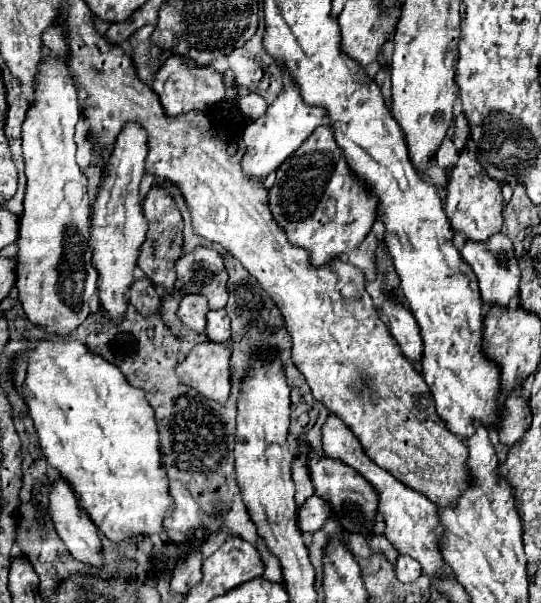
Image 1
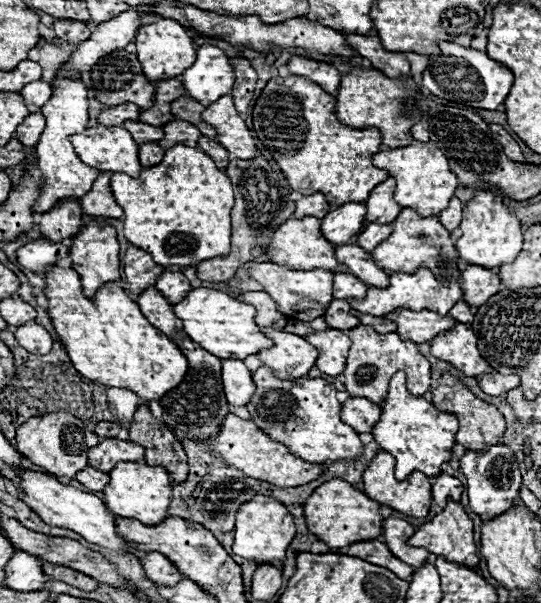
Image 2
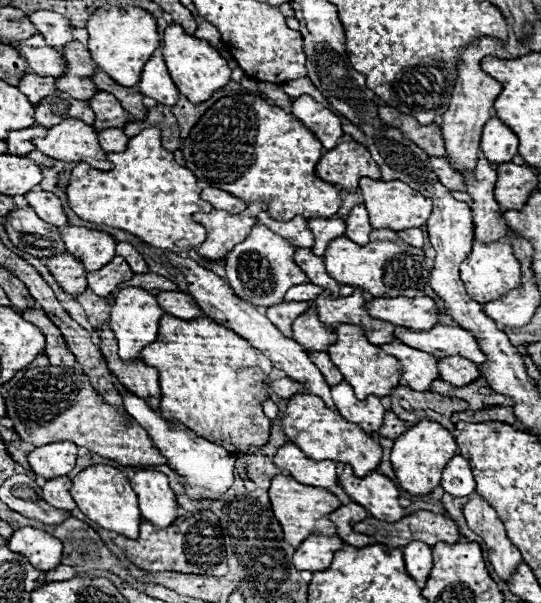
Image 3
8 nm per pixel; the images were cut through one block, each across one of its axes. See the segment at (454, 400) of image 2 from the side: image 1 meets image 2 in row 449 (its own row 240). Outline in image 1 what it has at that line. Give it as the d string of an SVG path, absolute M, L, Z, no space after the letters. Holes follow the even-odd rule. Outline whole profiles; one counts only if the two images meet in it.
M464 150L458 164L452 168L448 176L446 202L444 202L444 212L454 232L464 234L464 238L470 242L484 242L502 230L504 224L502 210L504 210L504 198L500 192L500 184L490 176L486 176L484 168L476 162L476 158L468 150Z

